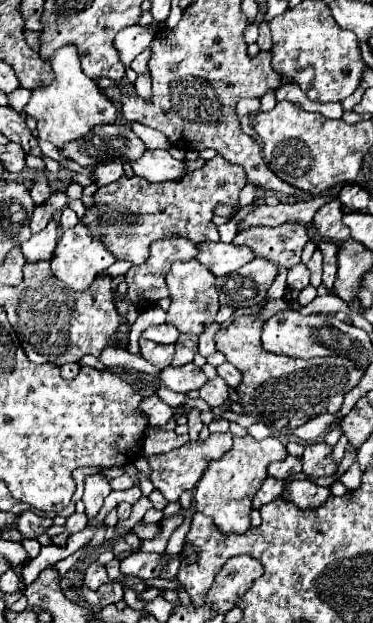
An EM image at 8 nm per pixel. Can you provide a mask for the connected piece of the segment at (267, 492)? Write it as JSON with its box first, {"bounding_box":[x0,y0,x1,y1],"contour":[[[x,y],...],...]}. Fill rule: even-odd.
{"bounding_box":[252,472,308,509],"contour":[[[302,472],[298,473],[298,475],[292,475],[292,477],[288,477],[288,479],[284,480],[274,479],[274,477],[266,477],[266,481],[262,483],[262,487],[258,489],[258,493],[256,493],[254,499],[252,499],[252,507],[254,507],[254,509],[260,509],[262,505],[266,505],[266,503],[274,501],[276,497],[280,497],[280,493],[282,493],[282,489],[284,489],[286,482],[290,482],[294,479],[306,478],[308,477]]]}

